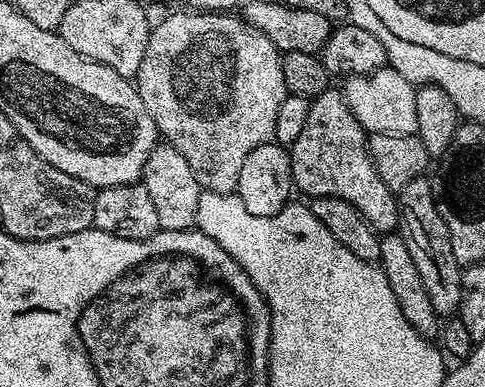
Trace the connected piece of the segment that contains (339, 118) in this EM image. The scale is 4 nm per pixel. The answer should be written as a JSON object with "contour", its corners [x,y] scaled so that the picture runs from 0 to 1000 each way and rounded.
{"contour":[[[670,233],[641,261],[629,326],[610,364],[598,375],[602,473],[612,499],[629,496],[635,512],[687,506],[705,512],[738,543],[777,605],[808,605],[825,574],[827,530],[816,527],[819,499],[806,496],[779,460],[779,439],[763,419],[759,351],[751,328],[730,305],[699,235]]]}

